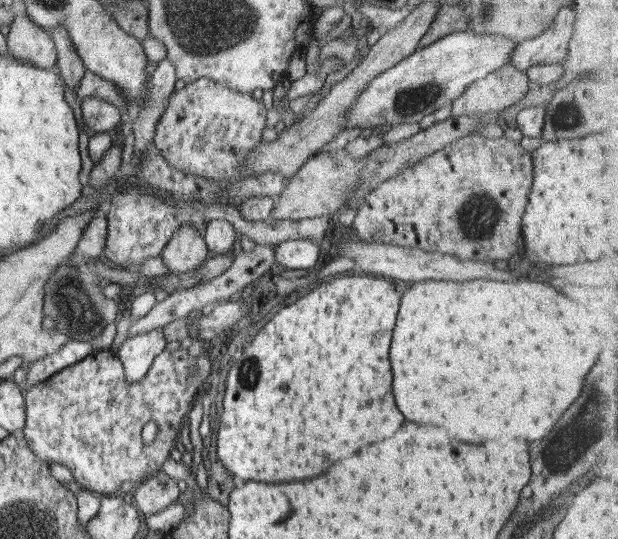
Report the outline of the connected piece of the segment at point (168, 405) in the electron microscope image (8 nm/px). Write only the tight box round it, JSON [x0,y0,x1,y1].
[21,348,216,495]

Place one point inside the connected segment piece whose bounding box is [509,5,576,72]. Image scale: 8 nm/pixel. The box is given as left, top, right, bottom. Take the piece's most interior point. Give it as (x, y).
(551, 46)

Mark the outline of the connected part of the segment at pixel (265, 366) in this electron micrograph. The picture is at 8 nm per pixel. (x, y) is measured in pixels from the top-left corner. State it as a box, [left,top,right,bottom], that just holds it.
[217,276,404,482]

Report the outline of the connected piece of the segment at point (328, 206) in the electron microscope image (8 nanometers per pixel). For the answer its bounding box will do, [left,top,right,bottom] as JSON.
[270,149,362,220]

